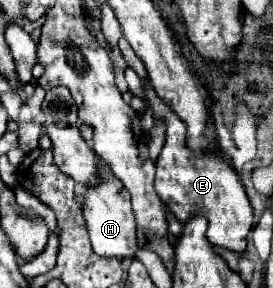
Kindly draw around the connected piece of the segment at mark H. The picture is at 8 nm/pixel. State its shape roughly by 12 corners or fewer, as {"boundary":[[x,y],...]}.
{"boundary":[[102,180],[80,198],[98,256],[134,258],[136,222],[124,184]]}

